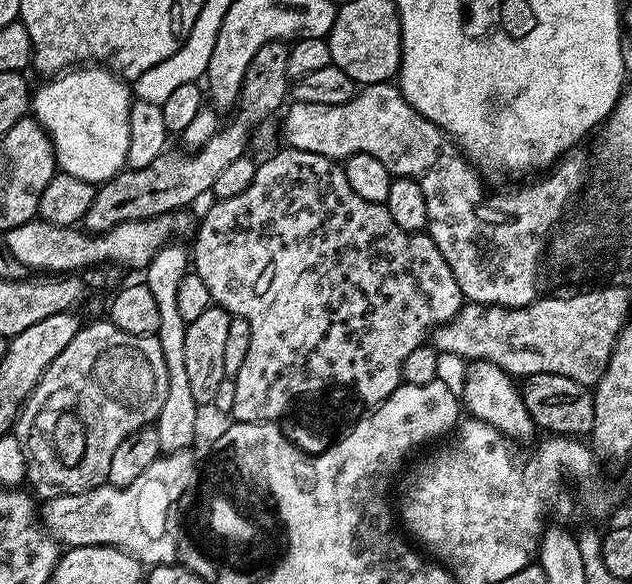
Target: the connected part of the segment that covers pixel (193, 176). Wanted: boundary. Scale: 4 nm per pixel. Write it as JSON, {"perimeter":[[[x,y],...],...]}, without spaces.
{"perimeter":[[[272,40],[259,46],[259,50],[255,50],[255,58],[251,58],[245,71],[241,95],[238,96],[235,111],[232,113],[234,116],[230,120],[228,117],[222,123],[215,138],[211,138],[207,146],[196,150],[163,151],[159,158],[155,158],[155,162],[151,162],[151,166],[126,167],[118,172],[97,188],[95,198],[91,202],[91,210],[87,210],[85,215],[84,227],[92,233],[106,232],[119,222],[167,216],[188,209],[188,204],[195,203],[200,196],[208,197],[223,170],[249,152],[249,135],[256,130],[257,124],[263,123],[277,107],[280,109],[286,103],[291,92],[291,77],[287,70],[288,57],[289,44],[286,41]]]}

